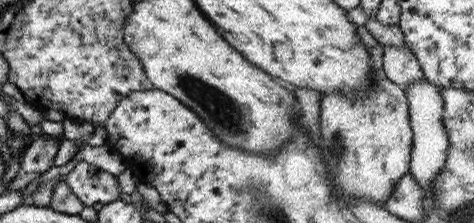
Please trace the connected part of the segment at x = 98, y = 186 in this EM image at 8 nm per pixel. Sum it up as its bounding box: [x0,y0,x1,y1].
[63,161,123,206]

